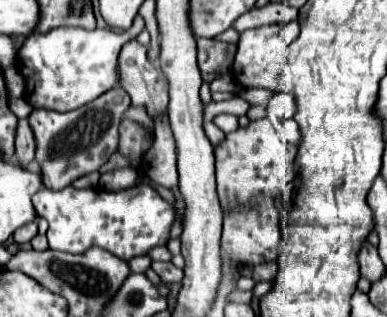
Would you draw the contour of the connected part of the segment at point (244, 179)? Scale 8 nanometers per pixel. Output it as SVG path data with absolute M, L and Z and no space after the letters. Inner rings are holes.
M263 118L263 120L255 120L255 122L251 122L249 126L245 126L245 128L237 128L235 132L231 132L231 134L227 134L227 138L225 138L225 142L221 144L221 146L217 146L215 148L215 166L217 166L217 182L219 182L219 198L221 198L221 206L223 206L223 236L221 236L221 250L233 260L233 262L237 262L237 264L261 264L261 262L271 262L271 260L277 260L278 271L275 279L273 280L273 284L275 284L275 280L277 280L277 276L279 276L279 254L281 254L281 244L283 244L283 236L281 236L281 222L279 222L279 212L277 212L277 208L275 208L275 196L277 194L281 194L283 192L283 188L287 188L289 184L293 184L293 180L295 180L295 170L293 170L293 158L295 158L295 154L297 154L297 146L293 146L293 144L289 144L287 140L283 140L277 132L275 132L275 128L271 126L271 122L267 120L267 118Z

